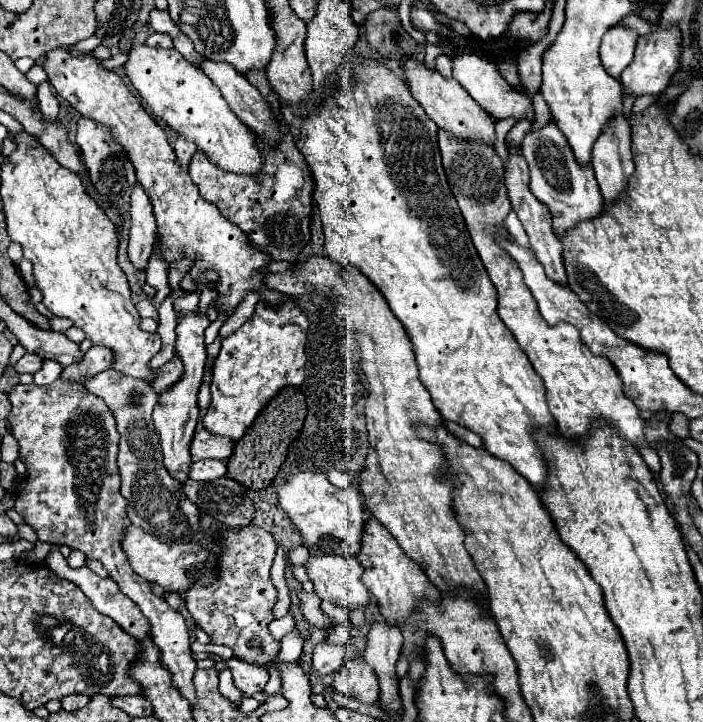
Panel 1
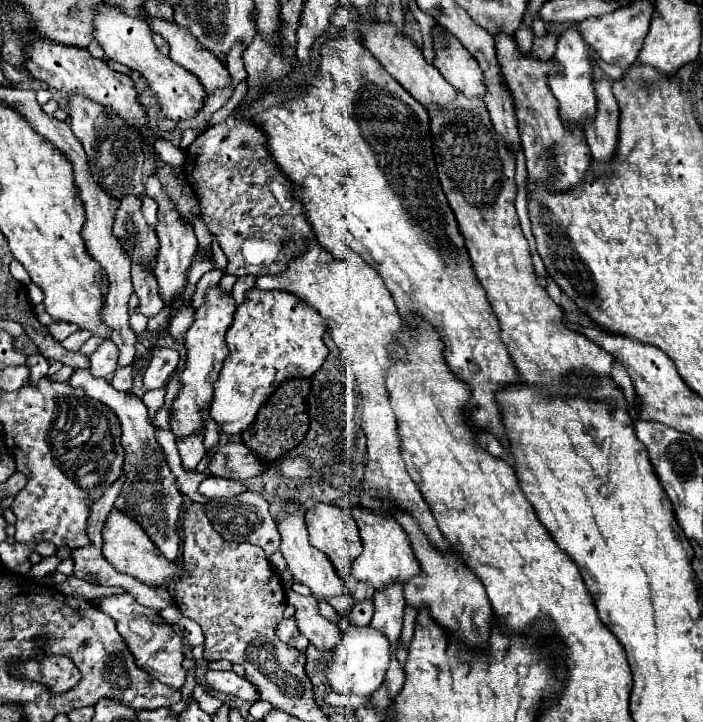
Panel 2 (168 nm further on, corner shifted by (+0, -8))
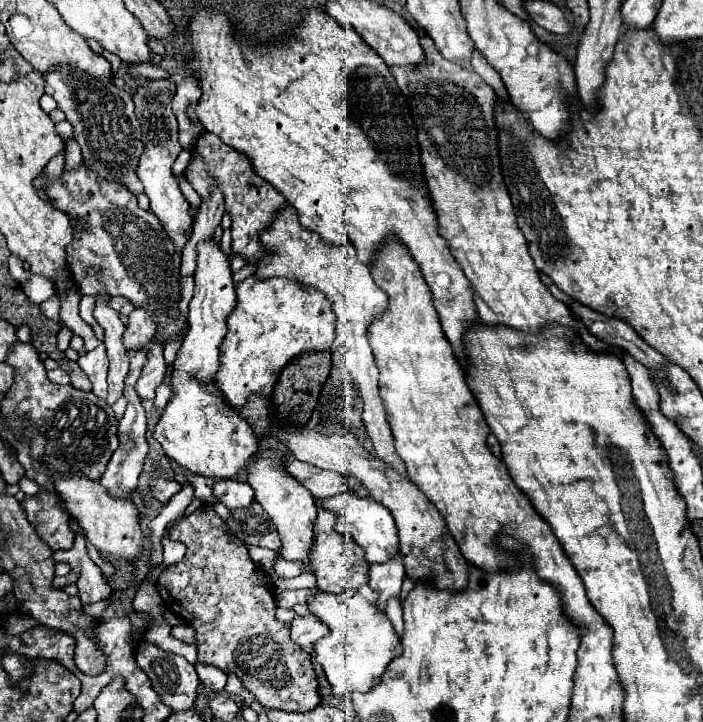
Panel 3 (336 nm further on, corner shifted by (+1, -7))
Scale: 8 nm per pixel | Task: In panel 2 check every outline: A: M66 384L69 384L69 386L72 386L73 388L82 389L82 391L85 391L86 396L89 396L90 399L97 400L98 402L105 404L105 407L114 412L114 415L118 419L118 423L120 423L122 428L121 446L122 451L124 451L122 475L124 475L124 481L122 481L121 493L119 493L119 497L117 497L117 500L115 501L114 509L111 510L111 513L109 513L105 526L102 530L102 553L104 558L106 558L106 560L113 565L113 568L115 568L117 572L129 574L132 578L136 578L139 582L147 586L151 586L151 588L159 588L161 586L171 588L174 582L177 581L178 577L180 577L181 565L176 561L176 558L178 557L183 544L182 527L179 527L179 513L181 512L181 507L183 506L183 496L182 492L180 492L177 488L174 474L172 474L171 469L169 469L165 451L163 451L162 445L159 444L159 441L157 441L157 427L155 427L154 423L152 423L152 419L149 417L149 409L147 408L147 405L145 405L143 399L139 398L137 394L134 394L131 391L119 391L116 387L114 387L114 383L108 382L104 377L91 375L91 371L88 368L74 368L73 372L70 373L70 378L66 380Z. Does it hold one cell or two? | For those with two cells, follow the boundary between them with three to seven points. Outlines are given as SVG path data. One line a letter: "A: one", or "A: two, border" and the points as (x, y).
A: two, border (114, 509), (128, 515), (163, 554), (169, 559), (175, 560)

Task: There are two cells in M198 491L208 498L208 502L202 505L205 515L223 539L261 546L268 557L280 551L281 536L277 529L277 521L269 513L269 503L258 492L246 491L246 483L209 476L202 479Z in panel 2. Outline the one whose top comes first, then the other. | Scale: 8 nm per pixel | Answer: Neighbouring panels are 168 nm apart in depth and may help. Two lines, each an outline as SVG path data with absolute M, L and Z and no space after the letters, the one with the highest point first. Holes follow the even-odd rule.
M209 476L202 479L198 491L208 499L226 498L234 499L235 496L246 492L246 483L234 482L227 478Z
M242 492L234 499L208 499L208 502L202 506L213 529L219 532L223 539L232 542L250 542L261 546L268 557L280 551L281 536L277 529L277 521L269 513L269 503L258 492Z

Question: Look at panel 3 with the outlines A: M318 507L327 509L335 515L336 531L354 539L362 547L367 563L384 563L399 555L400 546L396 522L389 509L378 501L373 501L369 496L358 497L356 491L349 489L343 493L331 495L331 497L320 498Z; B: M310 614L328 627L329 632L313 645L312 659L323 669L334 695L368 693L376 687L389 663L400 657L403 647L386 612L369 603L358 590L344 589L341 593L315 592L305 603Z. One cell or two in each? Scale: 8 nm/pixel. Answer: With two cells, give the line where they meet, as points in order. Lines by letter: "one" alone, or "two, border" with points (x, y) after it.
A: one
B: one

